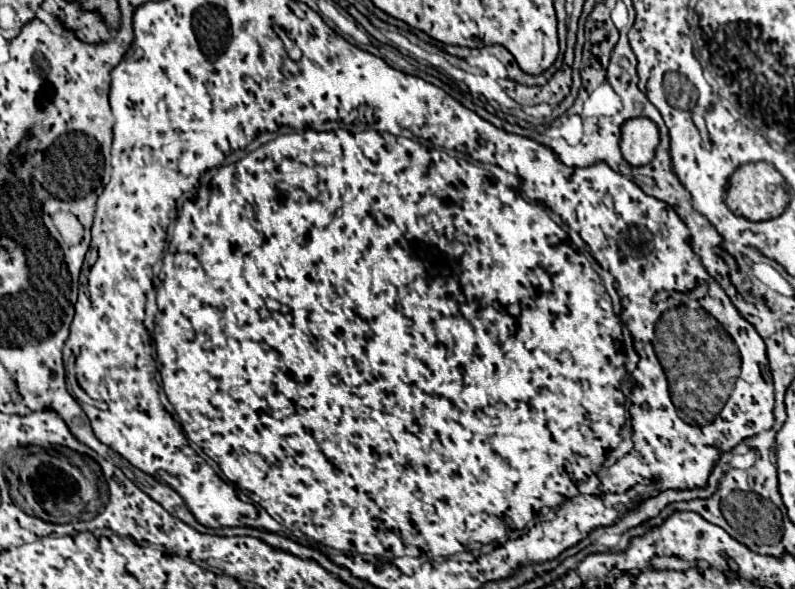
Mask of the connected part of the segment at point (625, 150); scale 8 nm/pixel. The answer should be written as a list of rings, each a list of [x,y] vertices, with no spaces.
[[[631,118],[621,126],[621,154],[631,166],[643,166],[655,156],[659,130],[649,118]]]

